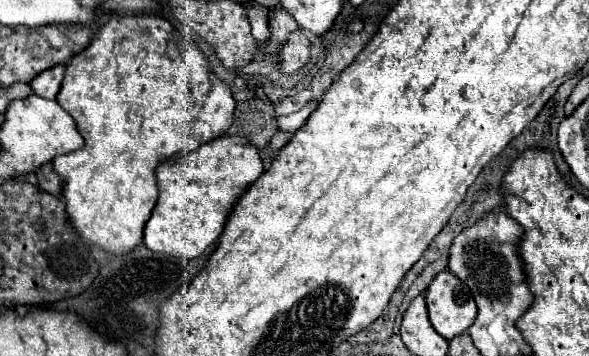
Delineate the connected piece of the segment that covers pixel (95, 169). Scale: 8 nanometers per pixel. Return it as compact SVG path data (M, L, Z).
M111 16L111 20L101 28L99 36L79 54L75 56L69 64L67 64L67 72L63 78L63 86L57 94L57 102L73 116L73 120L77 122L77 128L81 132L81 136L85 138L85 146L77 152L65 154L65 156L57 156L53 160L55 164L55 174L63 180L63 190L61 190L61 200L65 202L65 214L69 224L73 226L73 232L79 236L79 240L87 242L87 244L95 244L101 250L105 250L107 254L113 256L123 256L131 250L135 250L141 244L141 236L143 236L143 228L145 222L151 216L151 210L157 202L157 182L155 182L155 168L165 160L171 158L175 154L189 154L193 150L197 150L201 144L207 144L219 136L223 136L227 132L227 128L233 122L233 110L235 110L235 100L231 96L231 90L225 82L221 82L207 66L205 56L201 54L201 50L189 42L181 32L177 32L167 20L157 18L157 16Z

